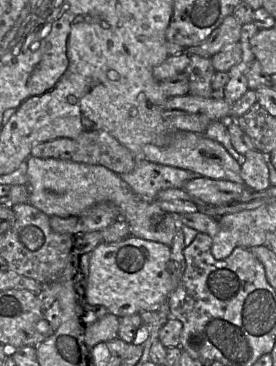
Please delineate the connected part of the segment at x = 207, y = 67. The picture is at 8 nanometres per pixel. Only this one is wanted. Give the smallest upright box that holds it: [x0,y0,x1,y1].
[184,54,217,98]

